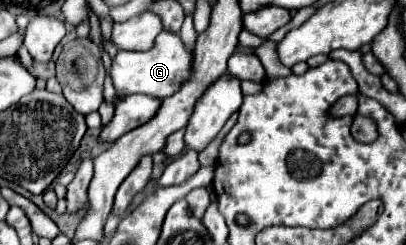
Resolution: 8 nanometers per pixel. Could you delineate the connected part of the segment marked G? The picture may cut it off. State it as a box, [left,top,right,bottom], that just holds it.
[109,31,191,99]

